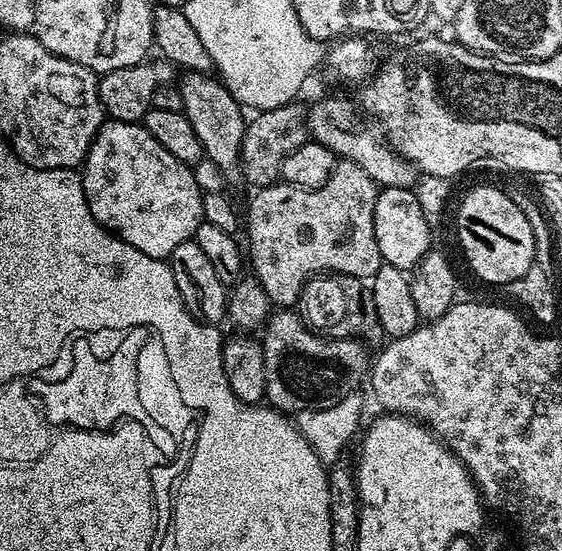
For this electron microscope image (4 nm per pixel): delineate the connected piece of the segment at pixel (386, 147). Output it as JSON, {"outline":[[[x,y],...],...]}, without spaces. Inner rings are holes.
{"outline":[[[319,100],[312,108],[308,107],[305,112],[307,121],[307,131],[310,139],[316,144],[325,146],[339,160],[348,160],[357,166],[361,166],[361,170],[365,170],[365,174],[369,174],[369,178],[373,178],[376,185],[380,189],[384,188],[411,188],[414,185],[416,169],[408,160],[403,159],[390,144],[379,140],[371,132],[354,132],[351,128],[342,128],[341,125],[335,124],[335,120],[331,117],[331,111],[335,108],[335,104],[331,100]]]}

